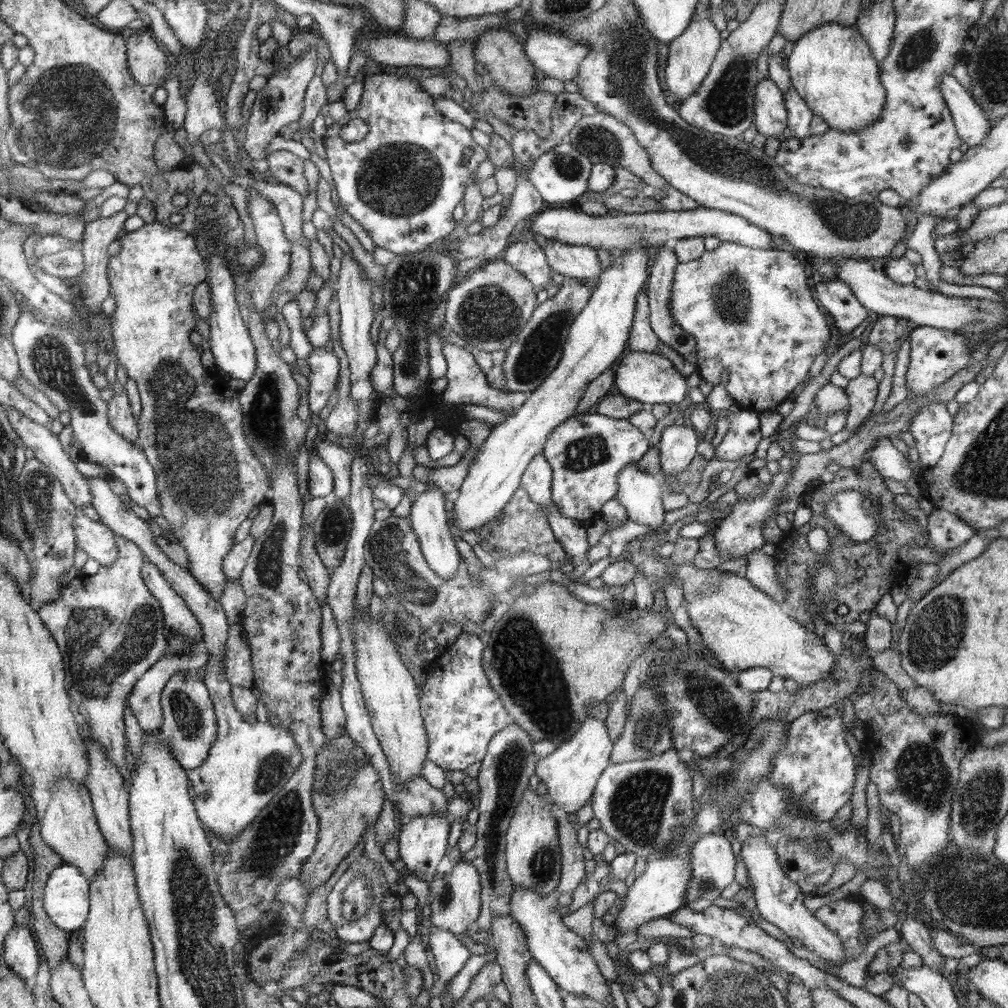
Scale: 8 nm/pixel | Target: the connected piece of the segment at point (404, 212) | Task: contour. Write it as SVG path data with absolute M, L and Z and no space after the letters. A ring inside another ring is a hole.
M386 71L368 75L363 84L360 106L337 122L329 121L322 138L327 152L326 165L331 168L331 180L336 186L339 204L368 232L375 246L395 255L420 252L435 242L441 242L457 228L454 210L464 200L468 184L488 154L472 139L471 130L436 110L434 97L416 79ZM353 118L361 118L370 126L368 134L360 142L346 142L339 135L342 126ZM466 148L472 148L472 156L462 165Z

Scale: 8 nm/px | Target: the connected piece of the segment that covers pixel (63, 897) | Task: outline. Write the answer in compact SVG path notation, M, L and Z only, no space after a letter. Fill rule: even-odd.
M68 863L49 874L43 890L43 908L57 928L70 933L88 921L89 881L78 867Z

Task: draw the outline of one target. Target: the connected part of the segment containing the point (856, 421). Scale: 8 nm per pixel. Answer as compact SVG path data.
M861 375L852 379L843 388L849 398L847 423L844 430L856 432L856 429L871 414L876 402L876 395L878 394L878 384L874 376Z

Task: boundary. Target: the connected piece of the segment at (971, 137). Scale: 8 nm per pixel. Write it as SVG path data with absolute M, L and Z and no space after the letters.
M943 74L939 81L939 86L942 86L942 98L945 98L946 105L952 111L961 142L966 142L969 147L980 146L993 127L984 116L982 107L953 75Z

